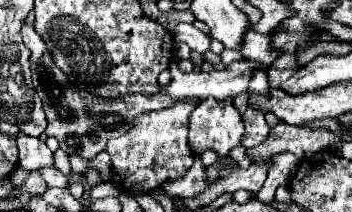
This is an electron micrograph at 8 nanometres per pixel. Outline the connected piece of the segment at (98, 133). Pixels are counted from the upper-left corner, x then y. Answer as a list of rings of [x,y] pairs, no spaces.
[[[23,25],[21,29],[23,41],[25,45],[31,49],[31,69],[33,69],[33,85],[39,93],[39,97],[43,99],[43,109],[47,115],[47,135],[55,137],[59,141],[59,147],[67,153],[67,155],[79,155],[83,159],[91,159],[97,153],[101,153],[105,149],[105,143],[113,137],[121,137],[125,135],[131,127],[133,121],[141,115],[141,113],[149,113],[149,111],[159,111],[159,109],[167,109],[171,105],[175,105],[175,101],[171,97],[165,97],[165,93],[157,93],[157,95],[121,95],[117,99],[103,99],[97,97],[97,93],[87,93],[83,89],[77,89],[67,77],[65,73],[61,73],[61,69],[57,69],[57,65],[53,65],[51,53],[45,47],[45,41],[41,41],[41,37],[37,35],[37,31],[29,25]]]

